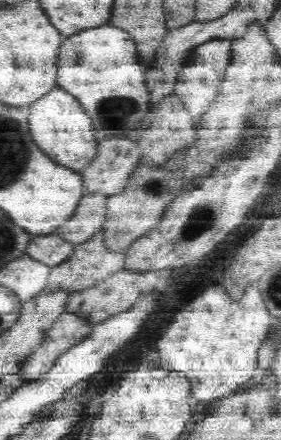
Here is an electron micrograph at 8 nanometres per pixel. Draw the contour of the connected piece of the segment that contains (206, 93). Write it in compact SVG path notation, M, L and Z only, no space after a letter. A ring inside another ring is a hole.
M178 81L176 93L180 93L186 101L186 107L192 111L190 115L194 119L200 119L200 115L208 109L210 101L218 95L218 83L194 83L194 81ZM210 99L210 101L208 101Z

